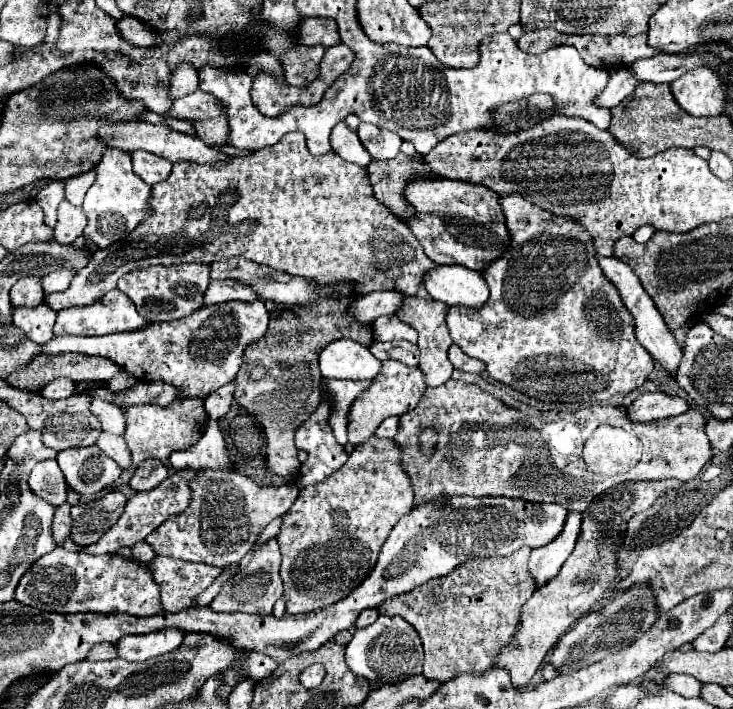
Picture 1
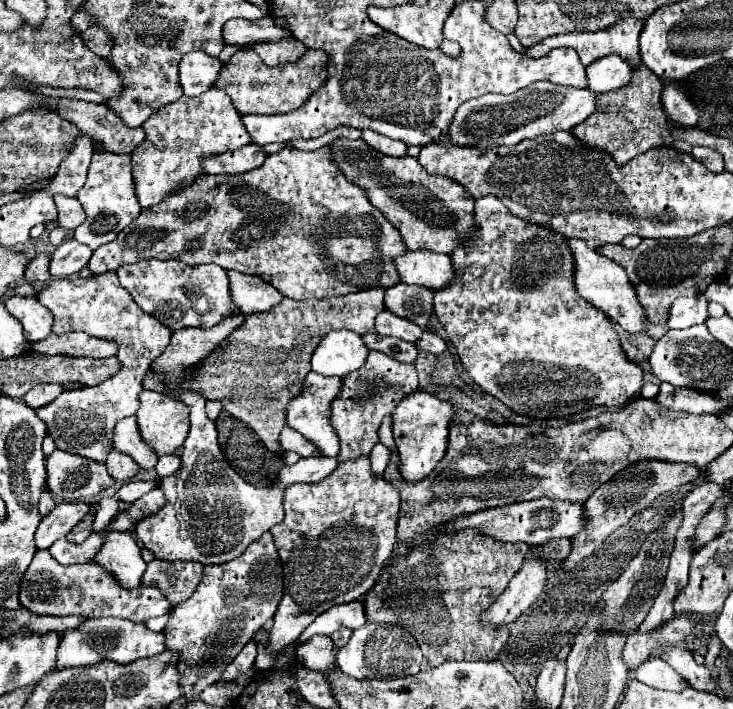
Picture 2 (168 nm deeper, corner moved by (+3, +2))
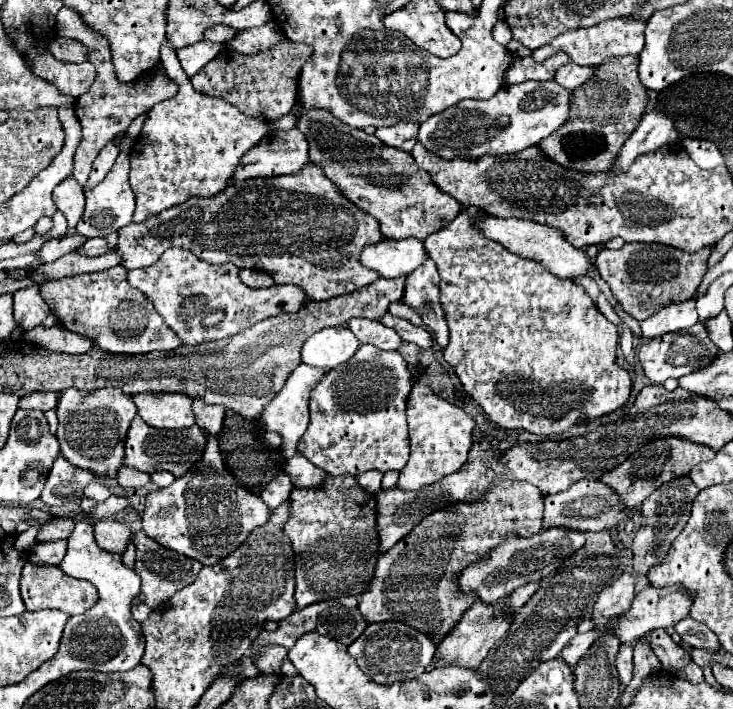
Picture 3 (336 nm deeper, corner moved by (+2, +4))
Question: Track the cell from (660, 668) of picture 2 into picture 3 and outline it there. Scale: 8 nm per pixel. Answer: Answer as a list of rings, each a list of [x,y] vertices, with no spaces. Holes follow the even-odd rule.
[[[633,645],[619,647],[619,655],[615,657],[615,667],[619,671],[619,683],[627,685],[633,677]]]

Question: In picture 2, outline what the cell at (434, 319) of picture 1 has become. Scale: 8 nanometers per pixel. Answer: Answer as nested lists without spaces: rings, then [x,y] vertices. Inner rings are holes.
[[[387,415],[384,417],[381,423],[381,426],[378,430],[378,437],[379,437],[379,441],[382,444],[384,444],[386,447],[388,447],[389,449],[392,449],[392,451],[398,451],[392,434],[391,415]]]

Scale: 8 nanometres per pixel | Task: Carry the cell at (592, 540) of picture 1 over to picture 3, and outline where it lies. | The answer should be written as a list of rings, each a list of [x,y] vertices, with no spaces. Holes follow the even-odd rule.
[[[667,437],[667,439],[653,439],[651,443],[645,443],[639,451],[635,451],[627,461],[623,461],[621,465],[617,465],[615,469],[607,471],[601,481],[607,483],[613,491],[617,491],[623,499],[623,503],[629,509],[635,509],[643,503],[643,499],[647,499],[657,487],[661,487],[663,483],[687,475],[691,471],[691,467],[695,467],[697,463],[709,461],[711,457],[715,457],[715,451],[711,451],[711,447],[703,447],[701,443],[691,443],[687,439],[675,439],[675,437]]]

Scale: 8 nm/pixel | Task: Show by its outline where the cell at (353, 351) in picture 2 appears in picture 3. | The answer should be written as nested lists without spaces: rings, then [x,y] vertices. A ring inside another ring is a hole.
[[[325,327],[303,343],[301,361],[329,371],[351,359],[357,347],[359,341],[347,327]]]

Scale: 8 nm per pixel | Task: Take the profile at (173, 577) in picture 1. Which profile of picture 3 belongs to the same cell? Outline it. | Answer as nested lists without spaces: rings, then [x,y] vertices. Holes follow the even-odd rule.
[[[143,531],[135,533],[133,543],[135,543],[135,549],[137,549],[135,573],[141,577],[141,593],[139,595],[143,595],[143,603],[147,607],[151,607],[151,609],[167,603],[177,591],[181,591],[183,587],[191,585],[195,581],[199,569],[203,567],[195,559],[189,559],[189,557],[185,557],[181,553],[175,553],[171,549],[165,549],[159,543],[155,543],[155,539],[147,537]]]

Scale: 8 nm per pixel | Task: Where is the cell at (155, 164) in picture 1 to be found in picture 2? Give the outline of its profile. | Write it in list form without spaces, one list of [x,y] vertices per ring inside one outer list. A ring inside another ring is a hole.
[[[216,87],[196,97],[182,95],[178,101],[152,113],[142,127],[146,141],[132,151],[132,175],[142,209],[158,205],[170,191],[202,175],[202,155],[216,155],[250,143],[240,113],[234,109],[230,97]]]

